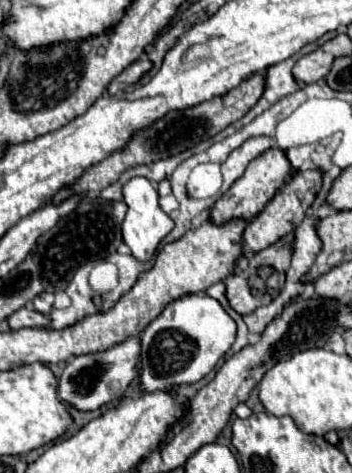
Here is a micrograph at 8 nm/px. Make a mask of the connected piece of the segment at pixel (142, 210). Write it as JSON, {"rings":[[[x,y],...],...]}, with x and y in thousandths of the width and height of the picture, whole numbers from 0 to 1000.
{"rings":[[[384,374],[349,395],[349,425],[361,429],[361,450],[349,463],[349,514],[372,526],[372,539],[401,556],[423,552],[440,539],[457,505],[491,484],[491,463],[457,446],[446,421],[452,412],[440,395],[412,374]]]}

